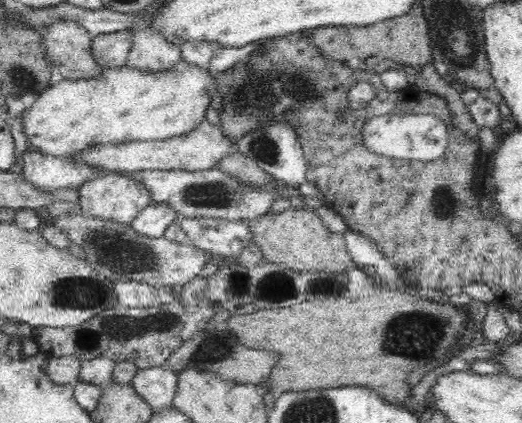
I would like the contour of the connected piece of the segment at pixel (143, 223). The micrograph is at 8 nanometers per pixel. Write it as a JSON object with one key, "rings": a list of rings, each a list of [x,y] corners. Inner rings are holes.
{"rings":[[[153,200],[131,222],[133,229],[148,237],[160,237],[164,232],[180,219],[177,209],[169,205],[169,201]]]}

